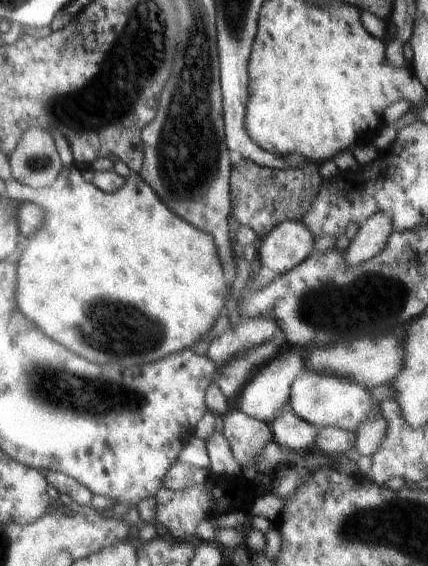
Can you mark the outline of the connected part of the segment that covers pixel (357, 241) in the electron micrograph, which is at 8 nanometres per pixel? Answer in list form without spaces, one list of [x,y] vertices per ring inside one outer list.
[[[384,212],[374,214],[359,224],[358,232],[351,238],[350,246],[344,250],[346,266],[360,264],[380,254],[392,231],[392,218]]]

